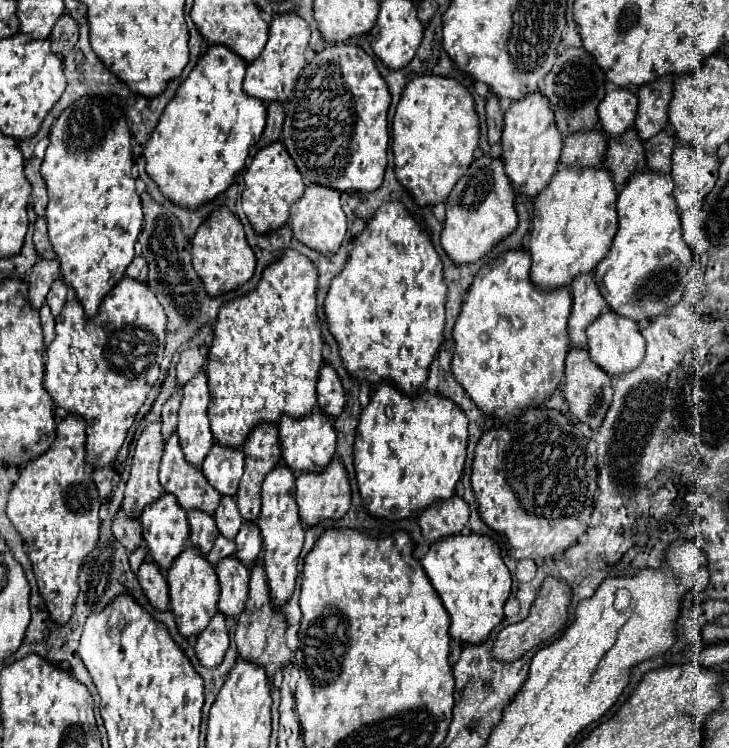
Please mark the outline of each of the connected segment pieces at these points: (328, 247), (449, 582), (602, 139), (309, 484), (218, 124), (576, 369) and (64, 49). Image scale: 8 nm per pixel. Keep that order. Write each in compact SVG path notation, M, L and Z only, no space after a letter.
M308 184L302 198L290 206L290 220L288 220L294 236L306 244L308 248L314 248L318 252L336 252L344 240L346 234L346 216L342 210L342 196L334 188L326 188L320 184Z
M474 532L468 534L454 534L454 536L444 536L442 540L436 540L430 544L430 550L422 558L422 568L426 576L430 578L434 590L438 592L448 616L450 616L450 636L460 640L460 642L472 642L478 644L488 638L492 628L496 628L502 618L504 618L504 602L510 596L510 586L512 586L512 576L510 570L506 568L500 546L490 538L490 536L480 536Z
M602 128L574 132L564 138L560 162L570 166L598 166L606 154L606 134Z
M336 456L330 464L320 472L302 472L296 478L296 502L300 508L300 518L306 524L318 524L326 518L342 518L350 508L350 482L344 462Z
M222 44L210 46L200 62L192 68L188 78L178 86L174 98L166 104L156 130L144 146L146 172L160 186L162 194L184 208L196 208L198 204L222 194L234 182L234 176L244 168L250 148L262 136L266 124L266 104L244 92L244 74L246 62L236 52Z
M574 348L568 352L568 358L566 358L566 376L562 384L562 394L570 404L570 414L576 416L576 420L580 422L590 424L592 430L596 430L598 422L602 422L602 418L606 416L606 410L612 400L610 376L590 360L590 354L584 348Z
M66 12L56 20L56 24L50 32L52 52L56 52L60 56L66 56L74 48L76 40L78 40L78 22Z

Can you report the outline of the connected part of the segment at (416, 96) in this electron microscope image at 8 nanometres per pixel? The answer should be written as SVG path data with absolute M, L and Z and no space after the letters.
M434 74L416 76L406 84L392 120L396 178L420 206L444 202L472 164L478 136L480 120L474 110L474 98L458 80Z

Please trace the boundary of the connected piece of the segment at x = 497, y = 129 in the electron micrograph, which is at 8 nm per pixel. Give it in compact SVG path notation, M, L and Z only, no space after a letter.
M490 92L488 102L486 102L486 122L488 122L488 140L490 140L490 144L496 144L500 140L502 118L504 118L504 112L500 108L500 98Z

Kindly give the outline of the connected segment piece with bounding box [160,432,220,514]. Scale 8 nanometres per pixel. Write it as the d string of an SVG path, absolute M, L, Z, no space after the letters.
M176 432L166 440L160 464L160 484L166 492L176 496L178 504L184 510L198 508L214 514L214 510L218 508L220 492L206 482L206 476L200 468L186 462Z

